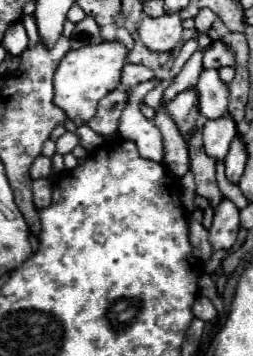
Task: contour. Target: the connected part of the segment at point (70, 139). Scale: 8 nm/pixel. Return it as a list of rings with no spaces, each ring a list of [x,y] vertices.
[[[65,132],[65,134],[57,140],[57,154],[67,154],[67,152],[71,152],[77,144],[79,144],[79,138],[77,138],[73,132]]]

